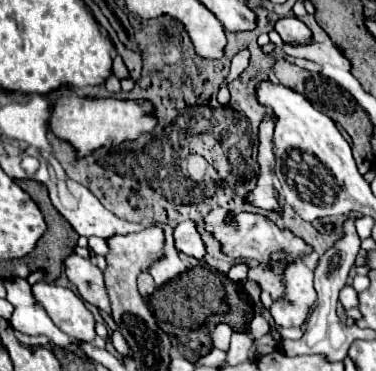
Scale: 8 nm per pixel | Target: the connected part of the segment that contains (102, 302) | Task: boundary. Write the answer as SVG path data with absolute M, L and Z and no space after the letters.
M71 253L65 259L65 275L77 287L83 301L93 303L101 311L109 313L109 297L105 291L103 273L95 263Z

